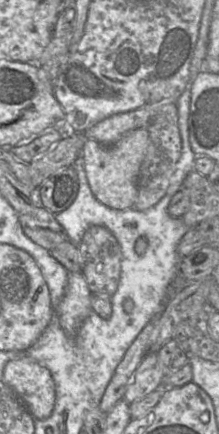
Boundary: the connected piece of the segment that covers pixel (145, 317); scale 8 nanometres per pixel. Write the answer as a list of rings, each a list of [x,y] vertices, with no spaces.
[[[191,82],[178,99],[178,121],[182,139],[182,154],[176,163],[170,178],[170,185],[166,195],[154,206],[139,211],[135,208],[117,210],[99,202],[93,195],[85,173],[83,160],[78,158],[73,164],[79,180],[79,191],[74,202],[64,211],[55,214],[58,223],[64,228],[68,240],[79,245],[85,232],[93,225],[101,225],[109,229],[117,238],[121,238],[122,261],[121,275],[114,298],[111,298],[113,313],[115,305],[123,306],[123,319],[130,322],[128,333],[134,333],[151,322],[163,309],[168,298],[168,291],[172,282],[179,274],[179,263],[182,257],[177,252],[177,246],[182,237],[191,229],[180,218],[173,217],[168,212],[172,197],[182,187],[186,176],[194,170],[196,154],[192,151],[188,139],[188,119],[191,99]]]

